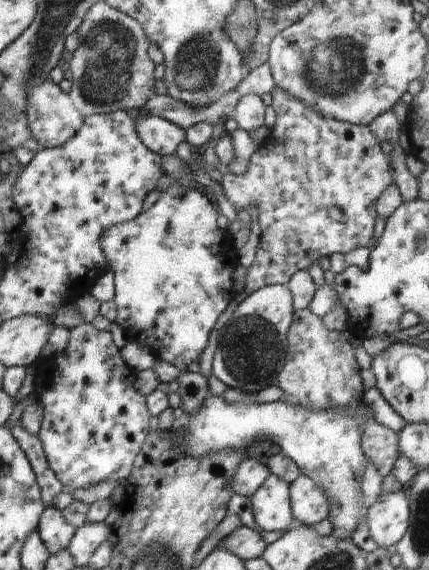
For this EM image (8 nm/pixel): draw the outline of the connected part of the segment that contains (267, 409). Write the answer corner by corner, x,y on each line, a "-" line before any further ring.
208,389
208,396
204,398
203,405
194,416
186,416
187,423
179,425
173,441
185,451
185,454
193,454
196,458
204,458
204,455
221,450
245,451
254,439
267,437
281,447
284,454
291,458
300,469
301,474
310,477
328,495
330,503
330,515
328,520
333,525
332,534
340,540
353,540
357,537
359,523
366,520
367,505
361,491
361,480
365,475
366,465
369,463
366,454
361,447
361,435
363,435
360,423
363,421
363,413
354,409
335,412
334,410
319,410
311,412
310,409
283,402
271,402
258,404
255,402
242,402
241,404
228,404
221,395
213,397

